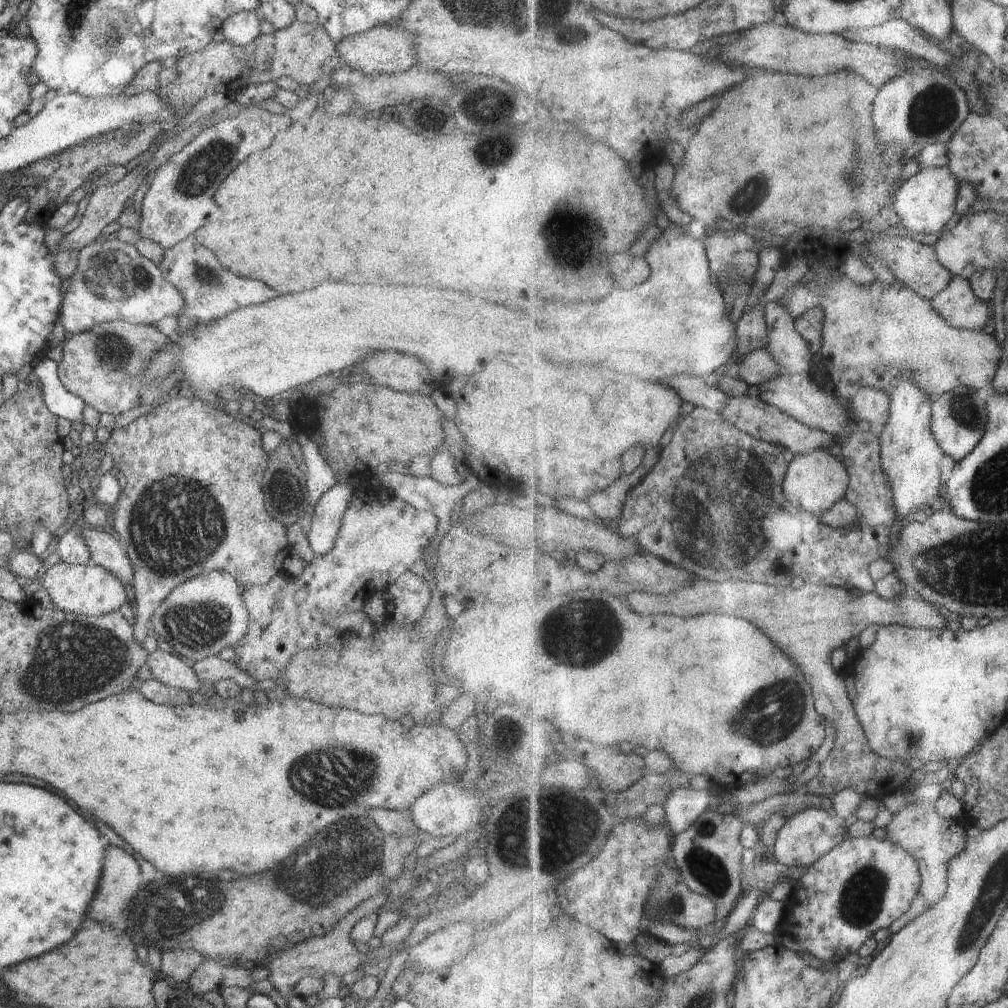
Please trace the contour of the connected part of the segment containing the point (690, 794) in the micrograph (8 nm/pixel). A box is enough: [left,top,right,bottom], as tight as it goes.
[664,788,711,836]

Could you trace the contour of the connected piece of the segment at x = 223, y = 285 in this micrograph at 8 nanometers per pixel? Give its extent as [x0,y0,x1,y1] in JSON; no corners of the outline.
[159,235,280,326]

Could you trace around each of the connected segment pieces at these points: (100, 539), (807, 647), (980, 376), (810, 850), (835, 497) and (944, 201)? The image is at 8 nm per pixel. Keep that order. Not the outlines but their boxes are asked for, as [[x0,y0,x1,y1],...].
[[78,525,132,585],[638,577,944,792],[780,274,1004,400],[773,807,848,867],[785,447,850,517],[895,167,962,236]]

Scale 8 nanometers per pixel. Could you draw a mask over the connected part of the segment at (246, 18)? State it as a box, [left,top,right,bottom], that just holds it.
[221,10,260,46]

